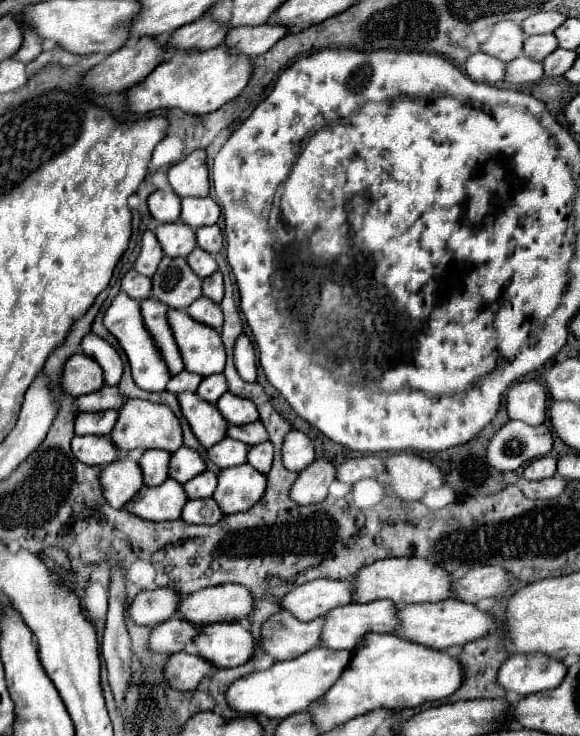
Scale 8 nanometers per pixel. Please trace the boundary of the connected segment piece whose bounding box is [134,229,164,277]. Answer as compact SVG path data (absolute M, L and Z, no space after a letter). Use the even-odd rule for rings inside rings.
M148 229L142 235L142 247L140 247L140 255L138 255L136 263L134 263L134 269L140 271L146 277L152 277L156 273L156 267L158 267L162 255L164 253L162 253L162 247L160 247L156 235Z

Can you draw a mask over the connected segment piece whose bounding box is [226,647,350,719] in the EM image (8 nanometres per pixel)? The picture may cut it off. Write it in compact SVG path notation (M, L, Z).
M314 647L296 659L278 661L266 671L254 671L236 679L226 689L226 701L234 711L244 715L262 713L270 719L284 719L292 713L304 711L312 699L320 699L320 695L324 695L324 691L328 691L328 687L332 687L332 683L336 683L336 679L342 675L348 661L348 651L328 651L326 647Z

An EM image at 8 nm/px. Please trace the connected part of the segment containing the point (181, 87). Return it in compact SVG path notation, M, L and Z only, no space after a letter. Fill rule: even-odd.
M214 47L208 51L176 51L170 61L160 63L144 83L128 91L128 111L150 113L156 109L182 109L190 115L206 115L220 109L228 99L234 99L248 83L248 71L252 63L246 55L232 55L226 47Z

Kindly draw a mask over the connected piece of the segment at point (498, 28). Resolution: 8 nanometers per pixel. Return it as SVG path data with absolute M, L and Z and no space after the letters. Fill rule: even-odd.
M500 21L494 25L490 37L482 43L480 49L500 59L502 63L510 63L520 55L522 43L524 43L524 33L520 31L520 25L512 21Z

